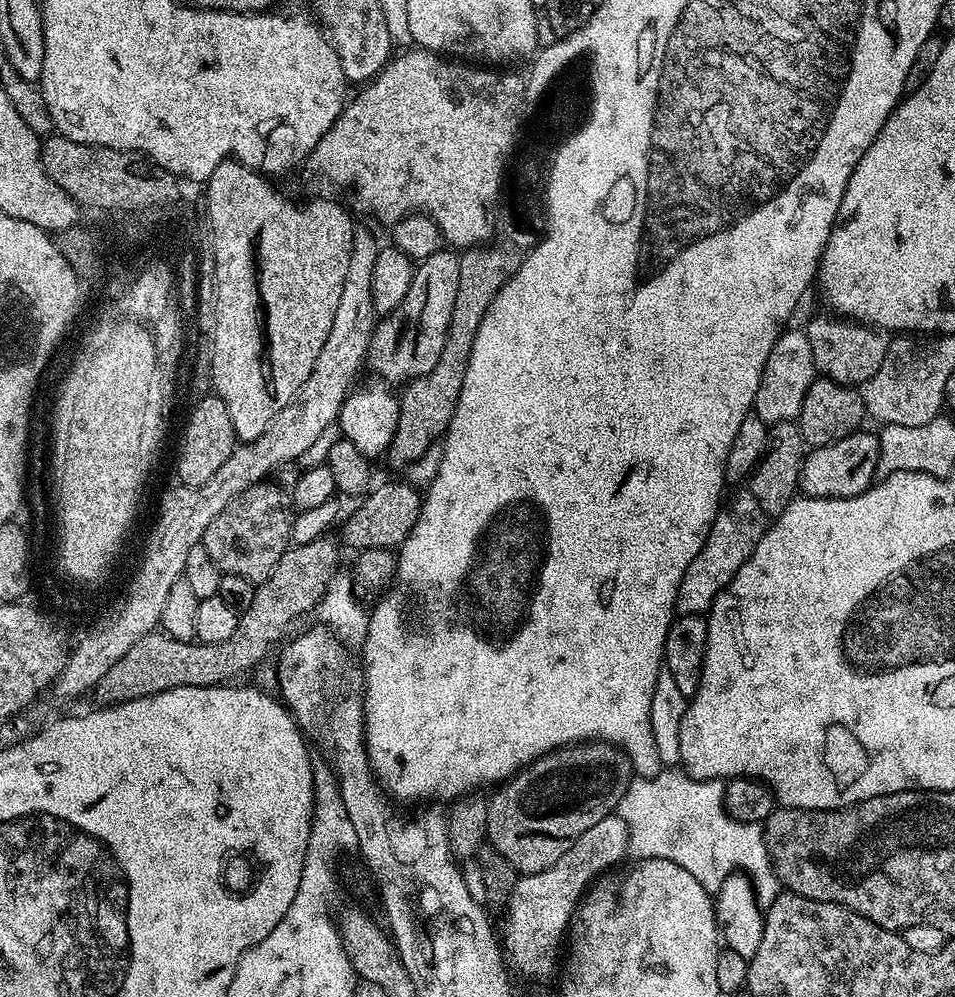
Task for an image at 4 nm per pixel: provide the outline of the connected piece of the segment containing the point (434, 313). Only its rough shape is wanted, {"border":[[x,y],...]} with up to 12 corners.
{"border":[[460,256],[416,264],[377,323],[367,367],[400,386],[438,366]]}

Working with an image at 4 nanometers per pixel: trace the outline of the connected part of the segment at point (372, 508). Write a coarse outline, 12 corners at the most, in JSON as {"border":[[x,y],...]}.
{"border":[[377,483],[344,520],[343,547],[399,549],[421,493]]}

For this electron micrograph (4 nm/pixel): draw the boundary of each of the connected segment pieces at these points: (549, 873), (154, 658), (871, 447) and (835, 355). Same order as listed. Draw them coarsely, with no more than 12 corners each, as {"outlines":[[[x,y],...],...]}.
{"outlines":[[[619,814],[594,822],[506,897],[502,952],[532,980],[561,955],[572,911],[628,855]],[[341,549],[284,551],[221,644],[138,638],[94,689],[100,706],[228,684],[317,607]],[[851,432],[813,447],[799,491],[854,498],[872,487],[880,438]],[[839,314],[806,326],[815,371],[863,386],[889,337]]]}

